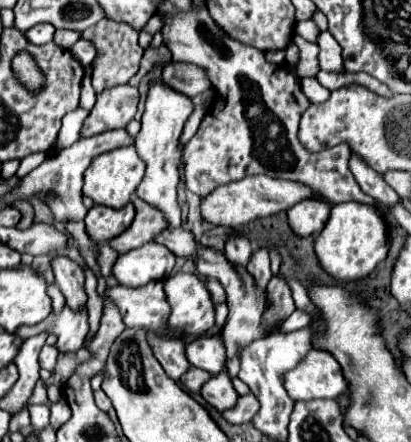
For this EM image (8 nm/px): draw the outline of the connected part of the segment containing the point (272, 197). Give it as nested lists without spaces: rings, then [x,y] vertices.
[[[249,176],[243,178],[239,182],[227,184],[217,188],[213,194],[209,194],[207,198],[203,198],[201,202],[201,214],[205,220],[219,224],[219,226],[243,226],[255,218],[263,218],[263,216],[271,216],[271,214],[279,214],[283,210],[289,210],[291,206],[295,206],[301,200],[309,200],[309,198],[317,198],[327,202],[329,206],[333,206],[333,202],[329,198],[325,198],[319,192],[313,192],[309,186],[301,186],[301,182],[291,182],[291,180],[279,180],[279,178],[269,178],[269,176]]]

